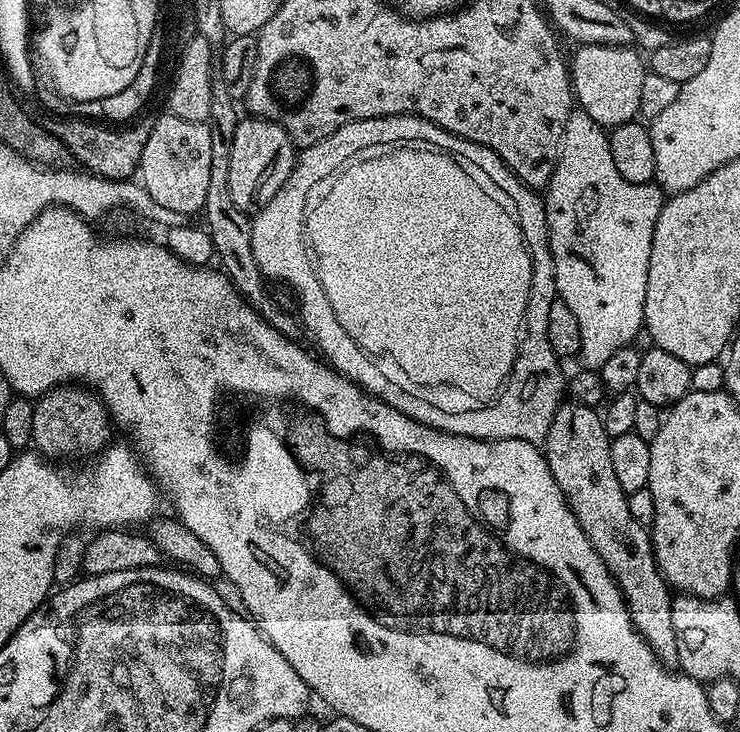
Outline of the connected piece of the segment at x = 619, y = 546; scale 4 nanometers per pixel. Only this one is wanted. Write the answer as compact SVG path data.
M564 402L542 441L542 451L548 459L550 474L554 474L554 482L558 482L566 498L568 509L582 526L586 538L590 538L598 558L602 558L609 574L616 579L616 585L632 614L634 626L661 660L672 662L676 658L672 622L674 596L656 565L649 529L634 522L634 517L630 515L628 493L618 486L614 465L610 462L611 445L601 413L593 405Z

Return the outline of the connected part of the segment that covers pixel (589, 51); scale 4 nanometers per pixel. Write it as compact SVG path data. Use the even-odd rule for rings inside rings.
M582 44L570 56L570 79L574 100L586 114L605 129L617 128L619 124L626 124L637 119L636 111L644 100L644 72L646 76L646 64L635 52L635 47L622 44Z

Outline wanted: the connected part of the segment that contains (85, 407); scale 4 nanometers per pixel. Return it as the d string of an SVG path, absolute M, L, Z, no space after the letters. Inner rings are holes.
M69 382L45 392L32 408L32 440L41 457L72 456L75 452L95 453L107 443L110 417L104 401L91 387Z

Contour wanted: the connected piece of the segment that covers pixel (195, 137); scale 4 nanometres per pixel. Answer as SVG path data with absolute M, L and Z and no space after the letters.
M171 114L152 120L150 138L138 169L139 183L166 210L185 214L199 213L206 202L206 189L210 187L210 158L212 157L213 129L204 122L190 122Z

